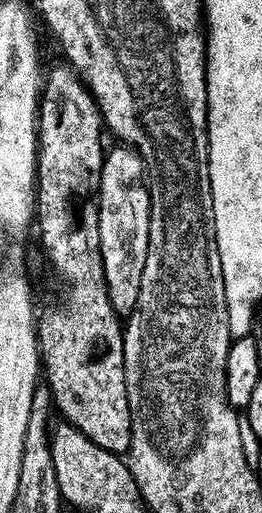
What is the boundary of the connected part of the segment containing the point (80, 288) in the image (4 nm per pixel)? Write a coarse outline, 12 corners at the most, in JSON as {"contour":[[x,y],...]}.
{"contour":[[39,96],[35,228],[65,297],[35,324],[64,423],[125,454],[125,334],[99,246],[101,111]]}

